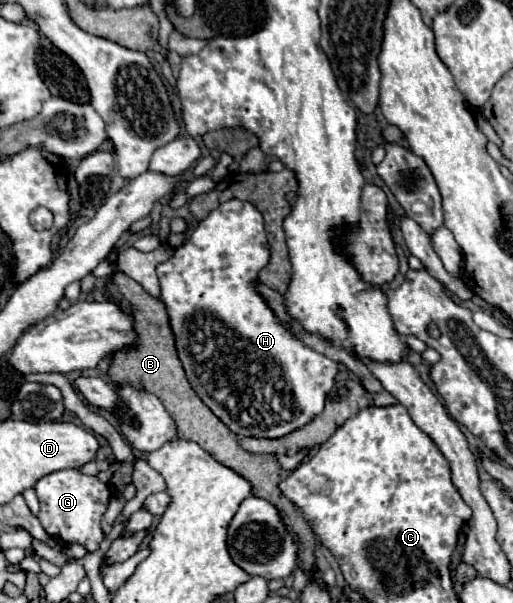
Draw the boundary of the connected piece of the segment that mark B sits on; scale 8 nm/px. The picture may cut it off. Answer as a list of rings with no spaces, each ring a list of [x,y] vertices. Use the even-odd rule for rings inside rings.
[[[116,272],[110,278],[106,294],[108,294],[110,300],[116,298],[118,304],[136,318],[136,332],[138,332],[136,348],[122,350],[122,352],[114,354],[114,358],[110,362],[110,370],[108,370],[108,376],[110,376],[112,384],[114,386],[130,384],[130,386],[136,386],[136,390],[148,390],[148,392],[152,392],[156,398],[160,398],[160,402],[164,404],[164,408],[168,410],[168,414],[176,420],[178,436],[180,438],[196,442],[214,460],[218,460],[220,464],[228,466],[230,470],[234,470],[242,478],[246,478],[252,484],[252,494],[254,496],[272,502],[272,506],[276,506],[276,510],[278,510],[284,526],[288,526],[288,532],[292,534],[292,538],[294,538],[294,542],[298,546],[298,566],[306,572],[308,580],[312,580],[314,572],[316,572],[316,560],[314,560],[316,538],[314,538],[308,522],[300,516],[300,512],[278,490],[278,482],[284,480],[286,472],[284,470],[274,470],[274,468],[280,468],[280,464],[276,462],[276,458],[270,456],[270,454],[262,454],[260,456],[260,454],[246,452],[238,444],[238,436],[232,434],[208,410],[208,406],[204,406],[204,402],[192,390],[192,386],[190,386],[190,382],[188,382],[188,378],[184,374],[184,368],[180,366],[178,354],[176,354],[174,334],[172,334],[172,328],[170,328],[170,318],[168,318],[166,306],[158,298],[150,296],[138,282],[134,282],[130,276],[126,276],[122,272]]]

